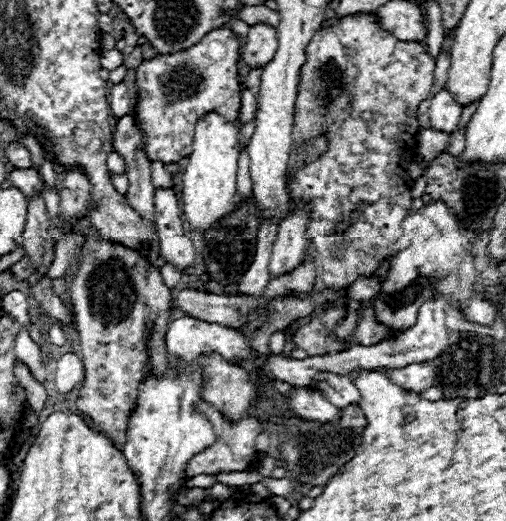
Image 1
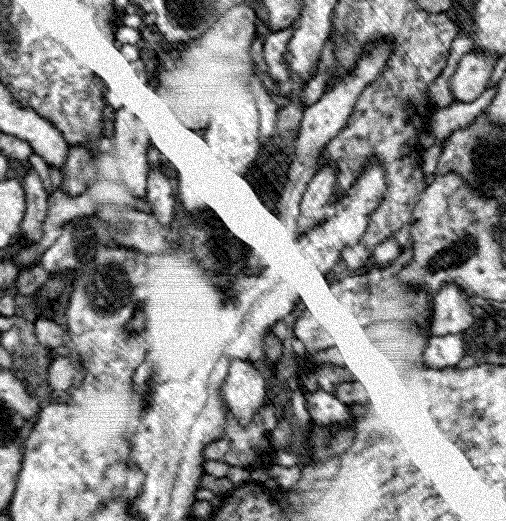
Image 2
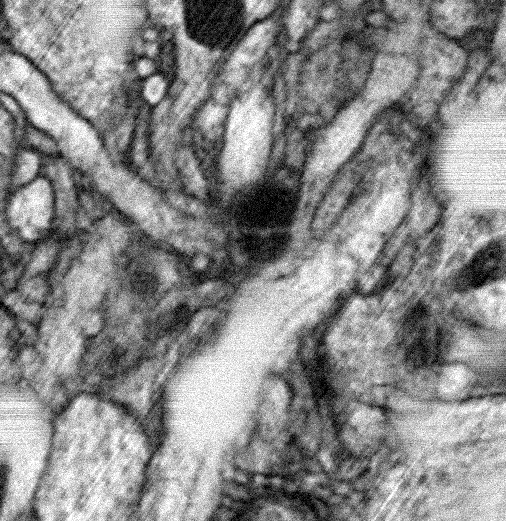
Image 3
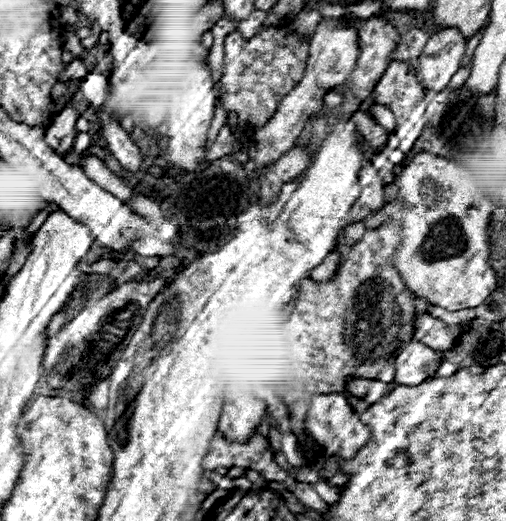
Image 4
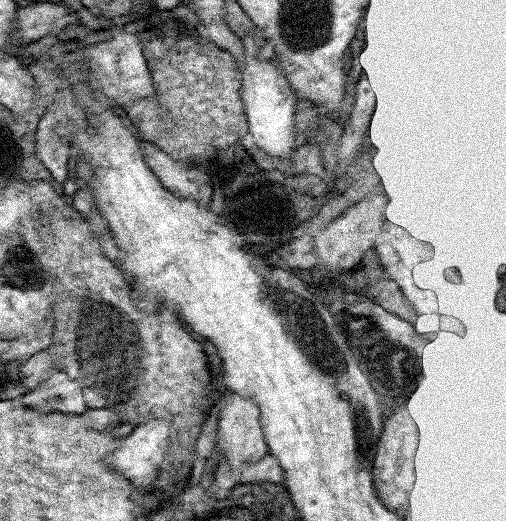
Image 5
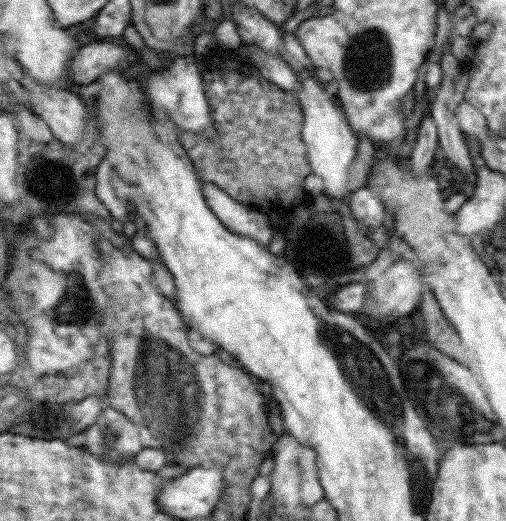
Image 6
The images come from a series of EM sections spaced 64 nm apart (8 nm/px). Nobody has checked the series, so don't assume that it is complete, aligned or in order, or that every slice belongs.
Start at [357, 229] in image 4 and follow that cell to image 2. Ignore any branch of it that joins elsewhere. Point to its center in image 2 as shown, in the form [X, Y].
[388, 250]

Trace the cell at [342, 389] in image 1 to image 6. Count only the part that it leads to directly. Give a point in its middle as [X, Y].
[147, 460]

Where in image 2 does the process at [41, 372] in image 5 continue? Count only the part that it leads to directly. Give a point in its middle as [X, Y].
[453, 316]

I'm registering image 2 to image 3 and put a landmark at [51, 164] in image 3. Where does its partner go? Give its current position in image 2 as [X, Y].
[20, 166]

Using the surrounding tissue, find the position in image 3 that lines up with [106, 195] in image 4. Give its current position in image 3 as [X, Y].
[160, 197]

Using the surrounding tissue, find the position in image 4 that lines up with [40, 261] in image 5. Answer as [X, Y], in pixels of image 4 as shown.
[432, 231]

